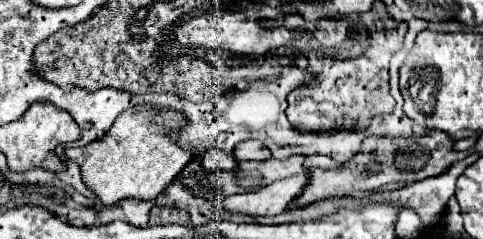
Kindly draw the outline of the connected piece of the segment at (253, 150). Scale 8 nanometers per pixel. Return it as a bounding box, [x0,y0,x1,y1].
[234,141,270,161]

